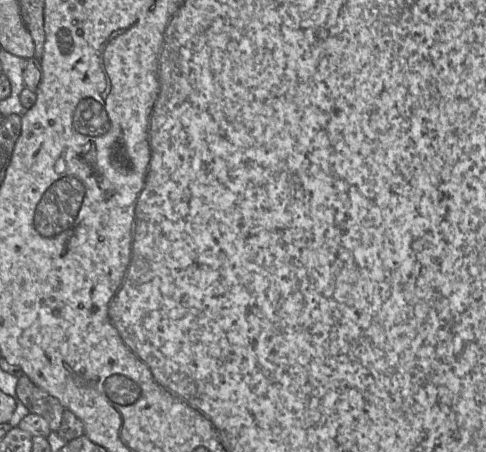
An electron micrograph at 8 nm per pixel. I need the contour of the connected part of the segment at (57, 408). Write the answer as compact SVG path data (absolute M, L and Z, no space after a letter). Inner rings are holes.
M27 375L18 379L16 393L30 413L43 417L50 430L58 432L65 408L57 398L35 385Z

